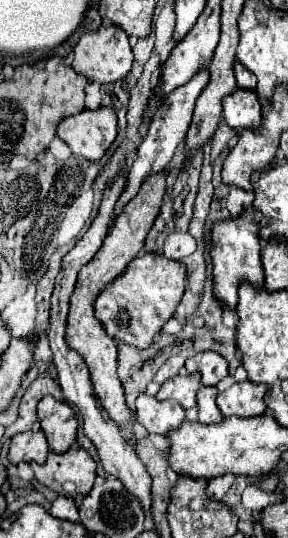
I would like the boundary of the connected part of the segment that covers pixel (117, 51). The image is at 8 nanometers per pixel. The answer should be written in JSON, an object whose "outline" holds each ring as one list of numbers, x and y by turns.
{"outline":[[114,24,100,26,96,32,82,34,72,52,74,52,72,68,78,74,84,74,90,82,100,82,100,84,116,82,116,80,124,78,132,66,132,50,128,44,128,36,124,34,122,28,118,28]]}

